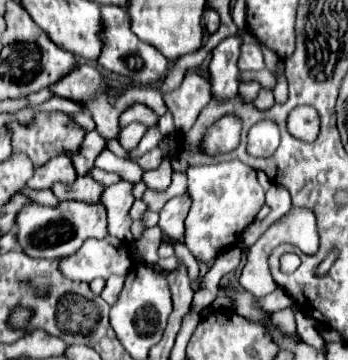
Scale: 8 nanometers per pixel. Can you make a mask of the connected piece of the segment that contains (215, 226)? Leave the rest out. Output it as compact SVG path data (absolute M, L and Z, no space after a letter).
M241 160L195 166L189 168L189 194L191 210L185 220L185 246L195 256L195 260L209 264L225 248L239 242L241 232L257 218L257 212L265 204L265 190L257 182L257 172L243 164Z

